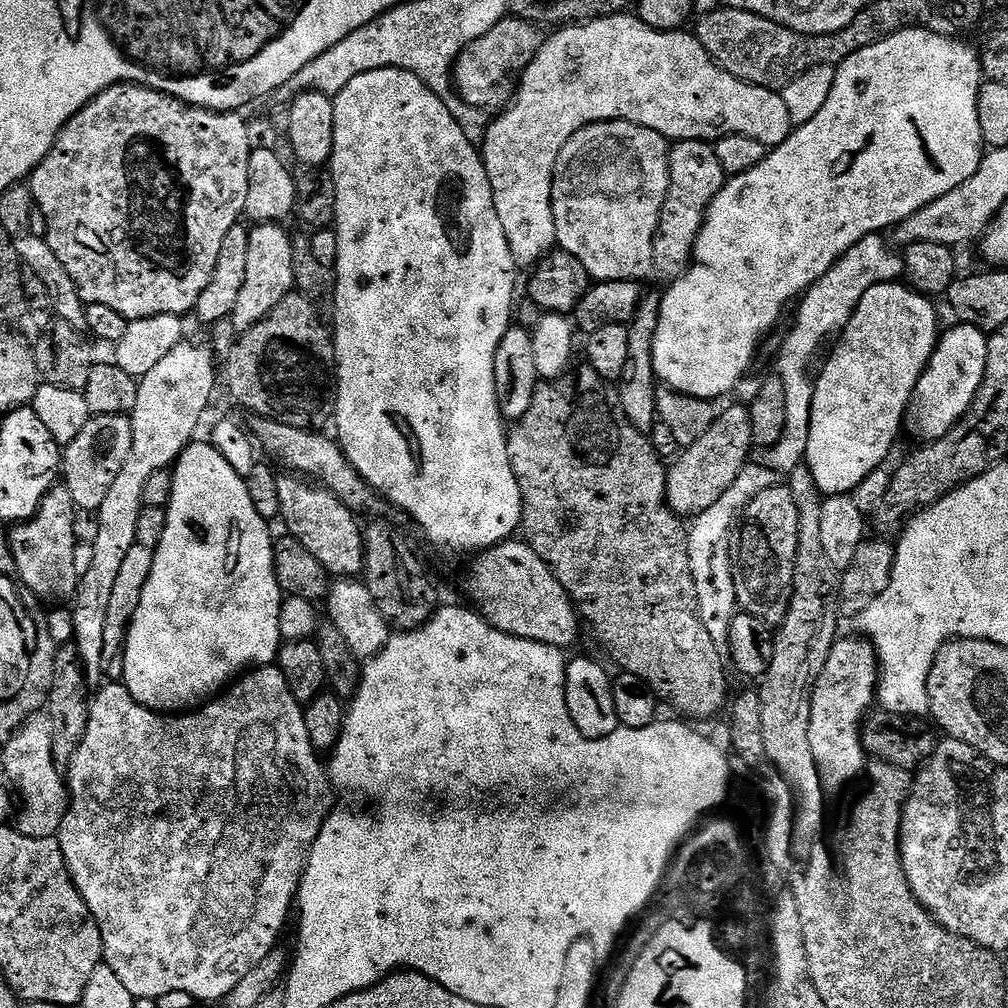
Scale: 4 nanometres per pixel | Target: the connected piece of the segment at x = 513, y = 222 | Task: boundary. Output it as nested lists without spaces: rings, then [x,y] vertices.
[[[621,14],[607,16],[601,20],[589,20],[586,24],[564,26],[553,32],[556,33],[553,36],[549,35],[545,39],[539,54],[532,59],[528,69],[520,77],[516,89],[516,97],[513,98],[511,104],[503,112],[499,113],[489,123],[488,132],[484,135],[482,145],[486,174],[490,178],[490,186],[494,194],[494,210],[498,210],[498,219],[502,222],[502,230],[506,230],[506,242],[510,242],[510,254],[514,258],[517,269],[524,270],[525,268],[525,270],[531,270],[537,267],[557,247],[554,206],[552,205],[554,170],[556,169],[558,158],[566,146],[566,142],[570,142],[570,138],[574,138],[574,134],[578,134],[578,130],[582,130],[586,126],[597,124],[598,122],[606,122],[607,120],[625,120],[626,122],[634,122],[635,124],[646,126],[650,130],[662,134],[670,142],[677,140],[707,140],[715,142],[722,139],[723,136],[742,134],[746,138],[754,138],[758,142],[762,142],[770,150],[777,148],[782,142],[786,142],[786,138],[792,132],[794,125],[783,95],[780,92],[772,92],[769,88],[759,88],[753,84],[742,82],[738,78],[734,78],[734,74],[719,68],[702,46],[702,42],[691,31],[659,32],[656,28],[646,26],[646,22],[642,22],[639,15]]]

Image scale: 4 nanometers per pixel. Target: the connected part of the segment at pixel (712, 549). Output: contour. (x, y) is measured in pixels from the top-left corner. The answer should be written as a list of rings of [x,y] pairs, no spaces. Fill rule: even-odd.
[[[749,462],[742,468],[742,473],[738,474],[730,490],[708,510],[695,517],[689,527],[690,570],[696,587],[696,601],[700,607],[700,621],[702,626],[706,626],[706,634],[710,634],[710,638],[714,638],[714,642],[718,645],[727,645],[730,622],[738,611],[732,573],[731,542],[737,520],[745,505],[749,504],[757,494],[777,487],[779,482],[780,477],[776,472],[766,469],[761,464]]]

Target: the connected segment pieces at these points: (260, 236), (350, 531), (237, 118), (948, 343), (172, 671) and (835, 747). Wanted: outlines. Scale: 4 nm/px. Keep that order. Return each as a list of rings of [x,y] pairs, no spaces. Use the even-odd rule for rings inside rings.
[[[256,224],[250,231],[250,247],[246,253],[246,282],[234,305],[230,324],[243,334],[256,328],[282,302],[282,298],[293,295],[296,288],[294,278],[294,240],[280,224]]]
[[[296,474],[278,475],[278,498],[282,502],[280,520],[285,524],[287,535],[293,536],[310,554],[325,567],[332,578],[356,578],[364,570],[365,529],[356,521],[357,513],[348,508],[332,491]]]
[[[115,84],[113,88],[107,88],[94,97],[85,108],[70,118],[70,122],[66,122],[50,154],[46,154],[43,162],[32,172],[30,187],[39,215],[44,215],[44,220],[48,223],[46,239],[50,250],[54,250],[58,262],[66,266],[66,274],[70,274],[75,282],[85,305],[110,306],[110,310],[118,310],[118,314],[130,322],[162,314],[183,317],[184,312],[191,313],[195,309],[198,298],[202,298],[202,290],[210,286],[210,278],[214,274],[214,266],[218,266],[218,254],[222,251],[226,233],[241,223],[245,215],[254,141],[248,133],[248,124],[242,117],[240,112],[211,112],[209,108],[194,108],[178,98],[153,88],[144,88],[140,84]]]
[[[957,323],[936,341],[930,362],[918,378],[916,389],[908,403],[906,432],[919,442],[935,442],[957,427],[980,389],[986,370],[989,337],[980,328]]]
[[[193,442],[189,444],[188,447],[184,449],[184,453],[182,453],[182,455],[176,459],[174,471],[172,472],[172,478],[172,497],[170,498],[166,507],[166,511],[168,513],[168,517],[166,518],[166,530],[162,530],[162,542],[154,550],[154,570],[150,570],[150,578],[146,582],[146,590],[142,590],[142,602],[138,602],[138,610],[134,614],[132,623],[128,626],[126,639],[122,645],[122,665],[124,664],[124,677],[122,677],[122,683],[124,687],[130,690],[130,694],[137,700],[137,702],[139,702],[142,706],[151,708],[152,711],[159,712],[161,714],[184,714],[189,710],[199,709],[201,706],[207,704],[209,700],[221,695],[221,693],[225,691],[226,685],[233,678],[247,673],[249,670],[255,670],[271,665],[273,661],[279,657],[282,647],[282,641],[280,639],[280,615],[282,614],[282,606],[284,605],[286,595],[283,589],[280,588],[279,578],[276,576],[276,549],[274,547],[274,535],[272,536],[271,530],[268,529],[271,528],[269,521],[264,520],[262,518],[262,514],[258,514],[258,510],[254,506],[254,498],[250,498],[250,490],[248,489],[247,479],[245,479],[243,476],[240,476],[238,474],[238,470],[234,470],[234,466],[230,466],[230,462],[226,462],[226,458],[222,458],[222,454],[218,454],[218,450],[215,448],[215,446],[210,442],[204,442],[204,444]]]
[[[860,634],[848,636],[845,640],[844,637],[837,639],[836,645],[830,650],[830,658],[826,658],[826,666],[822,666],[822,674],[818,674],[810,702],[810,750],[814,754],[822,786],[829,797],[838,795],[847,784],[852,784],[859,776],[861,779],[865,775],[866,753],[860,740],[860,729],[873,711],[879,682],[880,660],[872,648],[871,640]]]

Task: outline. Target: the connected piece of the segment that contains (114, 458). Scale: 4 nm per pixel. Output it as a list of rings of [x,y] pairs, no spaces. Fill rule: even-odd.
[[[127,415],[93,416],[86,422],[82,434],[62,452],[62,484],[70,490],[70,498],[74,498],[77,509],[95,512],[102,506],[110,486],[118,479],[122,466],[126,466],[133,446],[134,430]]]

